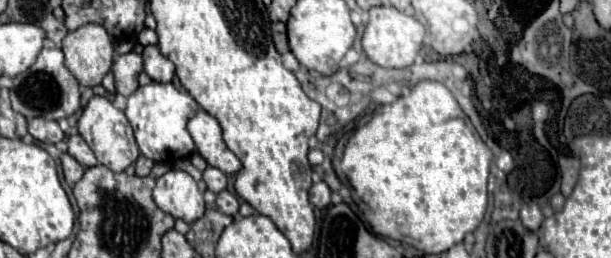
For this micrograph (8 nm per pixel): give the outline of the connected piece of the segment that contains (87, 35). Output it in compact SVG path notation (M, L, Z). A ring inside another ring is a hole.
M88 23L62 39L62 51L76 81L84 87L96 87L112 67L114 43L102 25Z

